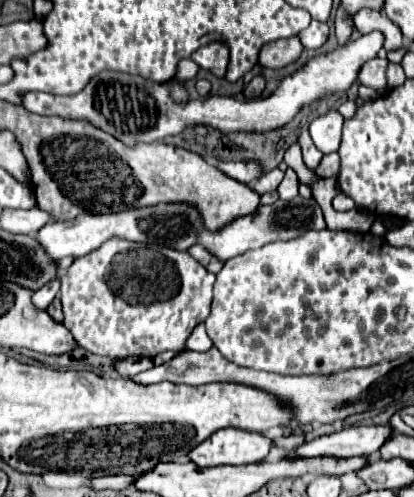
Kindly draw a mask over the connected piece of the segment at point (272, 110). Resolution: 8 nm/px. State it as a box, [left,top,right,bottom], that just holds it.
[22,30,384,146]

